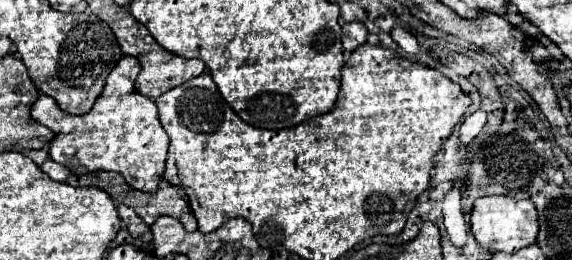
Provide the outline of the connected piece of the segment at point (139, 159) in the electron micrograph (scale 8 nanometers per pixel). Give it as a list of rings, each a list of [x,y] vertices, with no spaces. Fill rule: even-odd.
[[[123,57],[121,63],[117,63],[117,67],[109,73],[105,91],[99,95],[93,109],[81,117],[61,111],[49,95],[39,95],[31,107],[31,119],[55,129],[55,137],[49,143],[49,157],[69,167],[77,175],[115,171],[121,173],[125,181],[137,191],[157,191],[157,185],[163,179],[169,139],[159,123],[155,103],[135,89],[135,77],[139,71],[141,65],[137,63],[137,57]],[[33,111],[45,111],[45,117],[43,113],[33,115]]]

